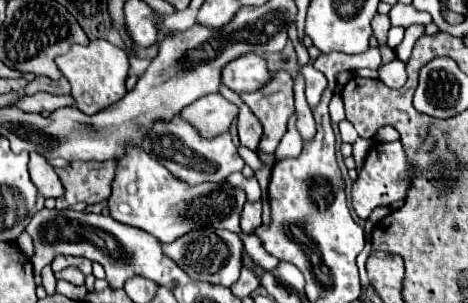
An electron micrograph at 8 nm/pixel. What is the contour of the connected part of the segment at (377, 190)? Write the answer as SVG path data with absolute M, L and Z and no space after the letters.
M400 140L384 142L384 144L374 142L368 156L366 156L364 168L360 170L358 178L352 184L352 206L354 206L356 214L361 219L367 220L370 217L370 212L376 206L390 206L390 204L402 200L406 196L406 188L408 188L410 178L412 178L412 172L410 172L402 142Z

